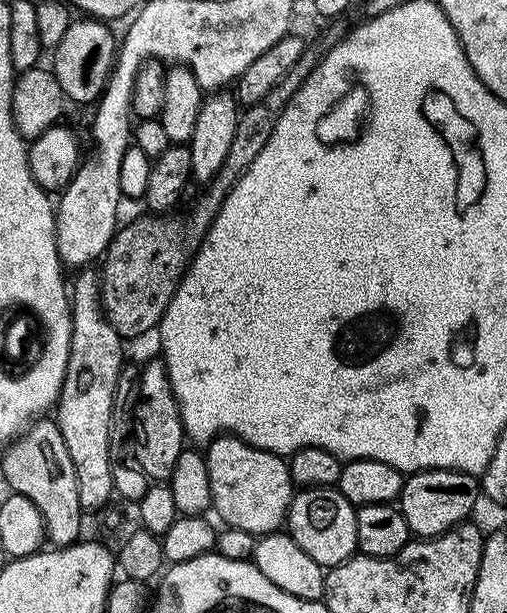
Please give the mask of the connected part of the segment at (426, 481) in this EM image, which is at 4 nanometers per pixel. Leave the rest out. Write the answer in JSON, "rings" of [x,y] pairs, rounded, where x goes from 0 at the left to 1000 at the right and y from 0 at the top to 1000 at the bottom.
{"rings":[[[840,765],[799,777],[797,793],[785,812],[785,827],[815,874],[860,876],[897,856],[913,855],[949,811],[949,786],[933,773],[893,765]]]}

